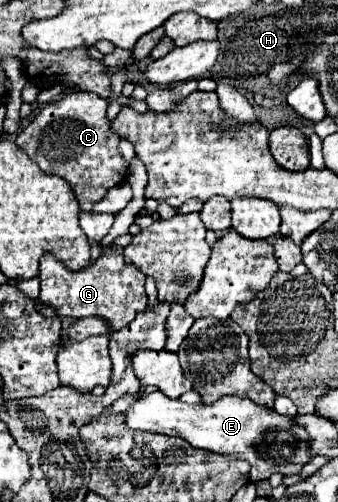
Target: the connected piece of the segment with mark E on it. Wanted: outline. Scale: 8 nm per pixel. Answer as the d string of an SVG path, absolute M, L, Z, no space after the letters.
M162 392L146 394L128 408L126 426L132 430L180 436L194 448L242 458L252 466L252 482L264 480L274 472L280 472L284 476L300 474L304 464L308 464L312 458L312 438L304 426L296 424L296 416L278 414L266 404L258 404L250 398L240 396L222 396L214 404L184 404L180 400L168 398Z

